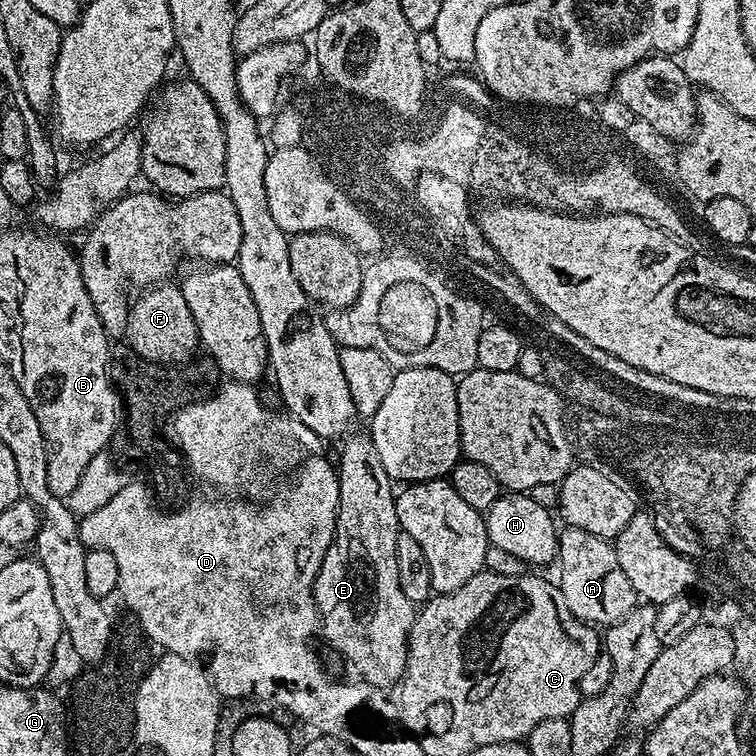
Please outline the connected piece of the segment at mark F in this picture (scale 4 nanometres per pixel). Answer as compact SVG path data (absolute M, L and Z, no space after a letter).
M160 282L149 287L145 296L131 301L128 318L126 341L137 352L140 360L148 360L151 364L167 364L179 366L189 363L198 352L196 323L186 306L186 298L182 294L179 283Z

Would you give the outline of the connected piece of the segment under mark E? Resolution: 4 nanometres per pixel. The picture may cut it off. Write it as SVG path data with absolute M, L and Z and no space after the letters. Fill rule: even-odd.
M353 431L351 434L343 437L342 443L344 445L340 448L340 464L338 460L340 509L338 510L338 518L336 519L336 535L332 537L328 549L328 559L321 566L320 573L316 575L316 586L314 589L316 611L319 619L322 621L322 636L325 636L342 655L349 656L352 659L353 666L364 675L361 677L369 684L389 686L388 684L392 683L395 685L404 675L404 668L408 664L412 625L416 623L417 613L414 611L414 605L410 602L410 598L406 598L406 594L402 594L402 582L398 582L398 554L396 551L398 550L398 538L401 531L398 514L396 513L397 493L394 491L394 481L386 474L386 470L382 466L382 458L378 458L378 450L374 446L371 435L367 431L355 432Z

